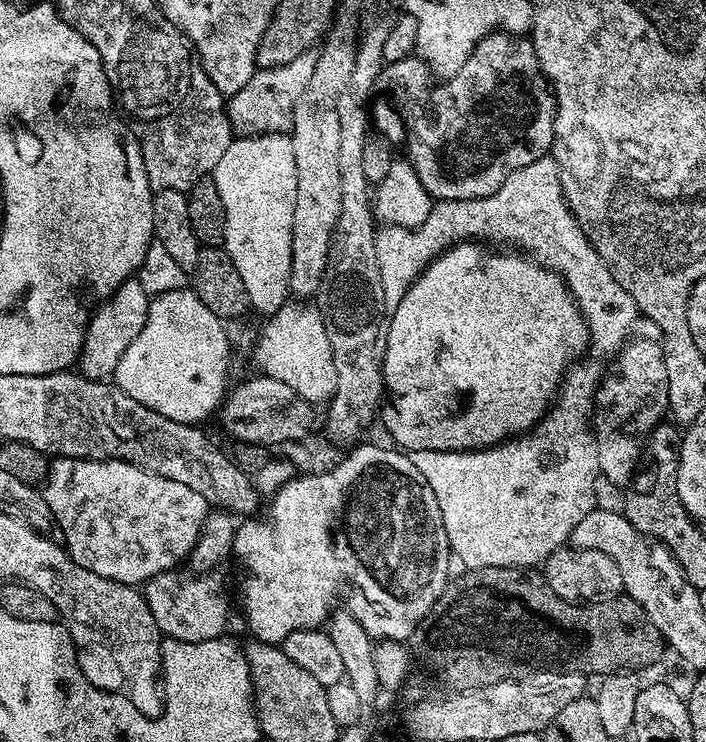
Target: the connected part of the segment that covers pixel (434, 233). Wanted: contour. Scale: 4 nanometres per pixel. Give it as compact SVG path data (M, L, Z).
M550 158L514 170L500 189L486 198L433 203L426 222L416 228L403 228L397 224L381 227L376 233L376 257L382 278L383 311L391 314L398 310L398 302L402 302L406 290L420 273L455 244L492 242L488 240L509 240L517 244L512 246L523 250L537 264L557 272L568 283L568 289L588 323L591 351L600 356L615 357L633 335L632 327L638 317L634 298L626 294L614 274L610 274L606 262L602 262L598 250L594 250L582 226L578 226L576 216L562 194L558 162Z

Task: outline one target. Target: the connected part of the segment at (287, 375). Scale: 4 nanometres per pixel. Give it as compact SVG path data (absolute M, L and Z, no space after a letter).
M285 302L273 316L263 321L264 329L256 340L256 364L263 375L278 378L278 382L286 382L297 394L309 402L316 400L331 401L336 395L336 371L334 370L334 354L330 354L330 338L326 338L326 326L320 317L320 309L308 302Z

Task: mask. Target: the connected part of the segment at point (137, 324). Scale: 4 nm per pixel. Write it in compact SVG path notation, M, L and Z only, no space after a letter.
M139 279L124 280L114 294L103 301L91 313L88 328L84 331L84 345L80 348L78 368L89 380L104 380L116 371L122 354L138 338L139 331L146 324L150 295L140 285Z

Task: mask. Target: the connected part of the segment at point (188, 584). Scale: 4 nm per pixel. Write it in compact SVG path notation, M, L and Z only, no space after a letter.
M180 570L159 572L143 585L142 595L150 606L150 614L154 614L154 622L159 626L161 633L167 639L181 640L182 642L202 642L215 640L225 635L224 627L228 624L228 596L224 588L215 580L212 574L185 574Z

